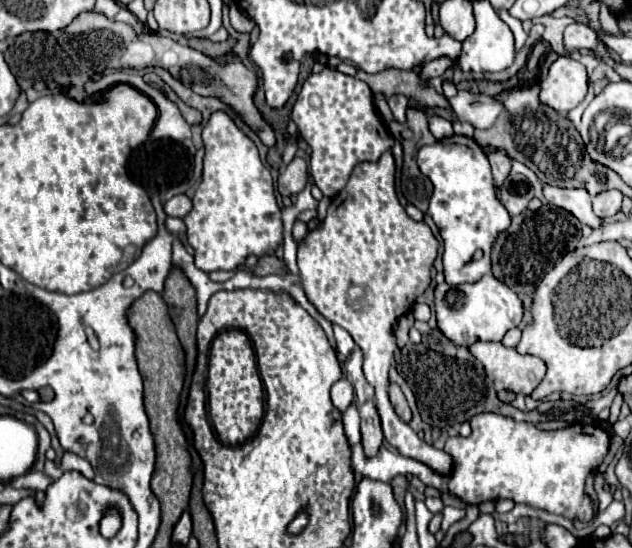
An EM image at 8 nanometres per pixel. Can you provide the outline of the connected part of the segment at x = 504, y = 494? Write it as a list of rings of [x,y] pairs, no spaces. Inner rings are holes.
[[[485,412],[471,420],[471,436],[447,438],[445,452],[455,458],[455,468],[447,476],[435,474],[425,464],[405,458],[381,446],[377,456],[367,458],[361,442],[353,446],[353,470],[359,476],[389,482],[399,474],[413,474],[423,484],[441,492],[455,494],[467,504],[481,504],[487,500],[509,498],[525,502],[533,508],[561,514],[569,520],[591,522],[595,516],[593,500],[585,494],[585,478],[591,470],[599,468],[609,452],[609,434],[597,424],[573,424],[563,430],[545,432],[529,422],[517,422],[509,416]]]

